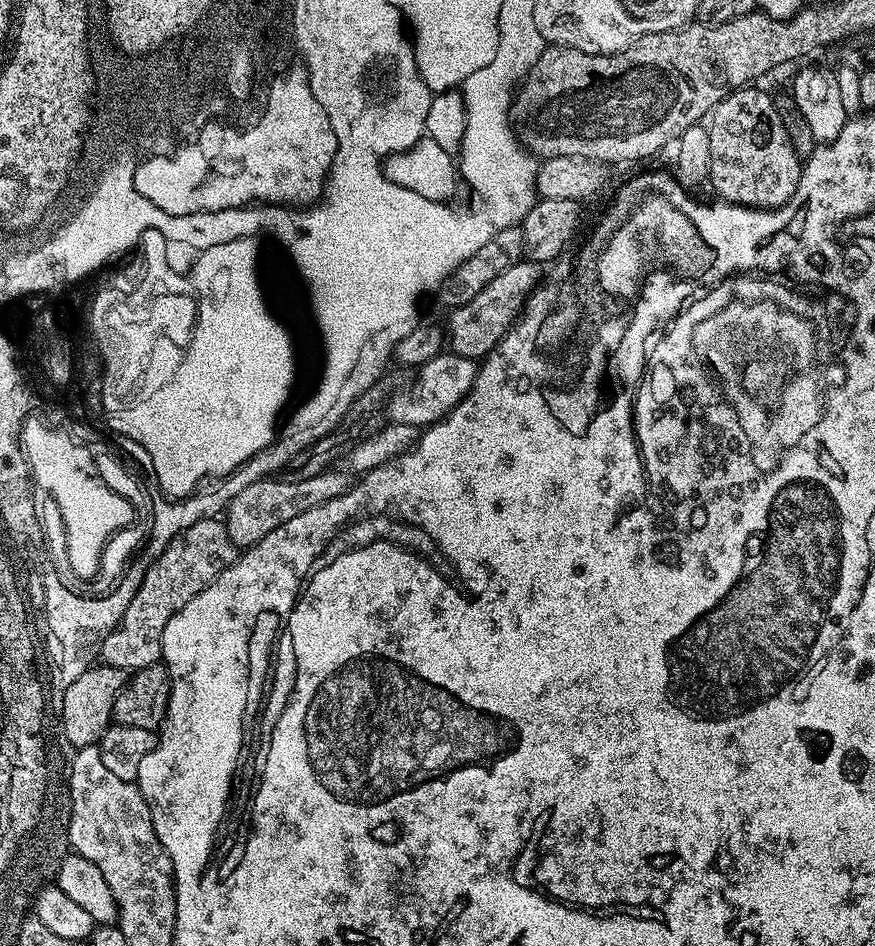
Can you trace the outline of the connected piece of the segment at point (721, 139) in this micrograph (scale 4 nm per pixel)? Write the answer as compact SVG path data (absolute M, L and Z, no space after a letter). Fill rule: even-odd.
M745 86L730 93L718 107L712 109L706 124L710 138L708 180L721 201L740 204L743 208L781 208L798 190L802 158L794 146L790 146L775 99L756 87L760 86Z

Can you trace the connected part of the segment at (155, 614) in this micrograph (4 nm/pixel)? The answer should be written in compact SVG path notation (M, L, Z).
M220 518L195 522L194 525L187 526L171 542L163 545L161 552L164 553L145 570L140 585L135 585L129 604L119 613L116 629L101 642L99 659L103 663L125 670L145 668L157 663L161 659L162 630L166 630L166 622L170 622L170 618L174 618L174 614L178 614L178 610L182 610L182 606L186 606L186 602L190 602L194 594L202 594L202 590L206 590L206 586L210 586L210 582L214 582L214 578L222 574L222 570L231 566L238 555L236 544L228 533L228 525Z

